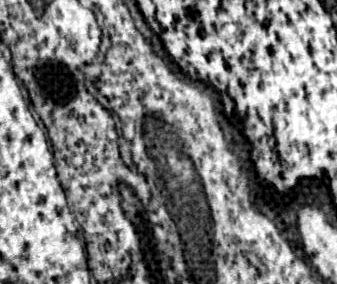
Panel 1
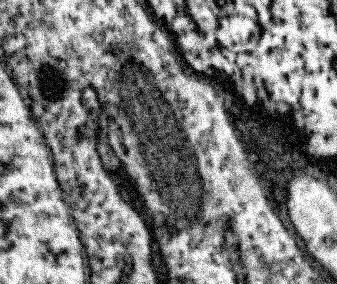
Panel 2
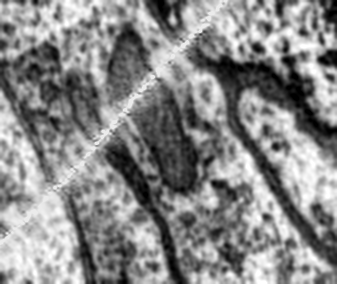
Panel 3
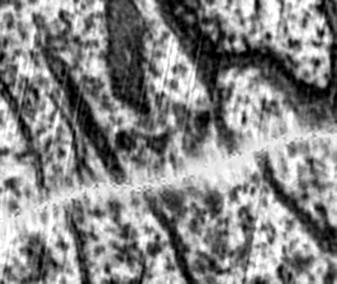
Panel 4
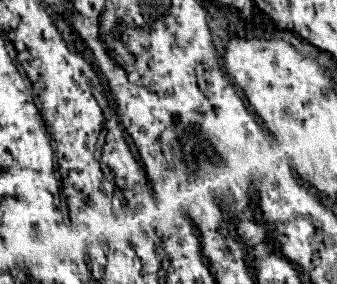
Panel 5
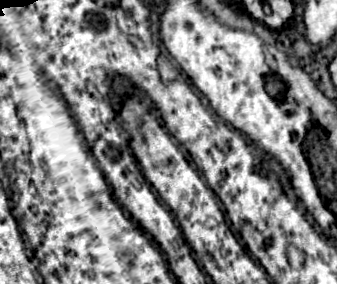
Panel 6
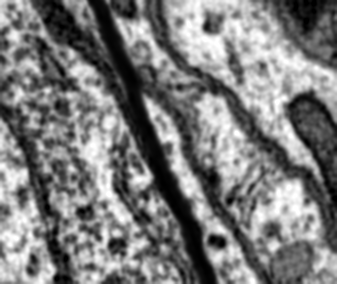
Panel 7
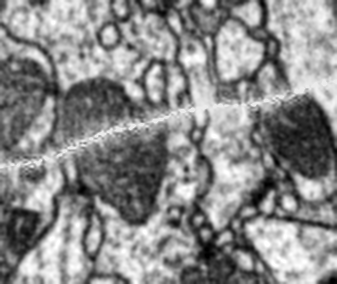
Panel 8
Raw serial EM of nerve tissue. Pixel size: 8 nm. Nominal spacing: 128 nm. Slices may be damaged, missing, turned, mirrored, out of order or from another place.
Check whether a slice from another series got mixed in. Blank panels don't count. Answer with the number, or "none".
8

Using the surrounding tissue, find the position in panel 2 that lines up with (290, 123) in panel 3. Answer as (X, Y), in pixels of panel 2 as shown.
(286, 129)

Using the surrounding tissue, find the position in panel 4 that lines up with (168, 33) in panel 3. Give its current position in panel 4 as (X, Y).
(162, 28)

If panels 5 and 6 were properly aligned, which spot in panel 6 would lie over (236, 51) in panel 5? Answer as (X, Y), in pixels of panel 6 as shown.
(191, 57)

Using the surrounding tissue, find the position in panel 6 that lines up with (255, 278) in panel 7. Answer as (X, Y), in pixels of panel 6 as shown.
(243, 250)

